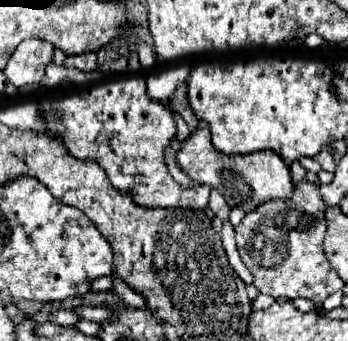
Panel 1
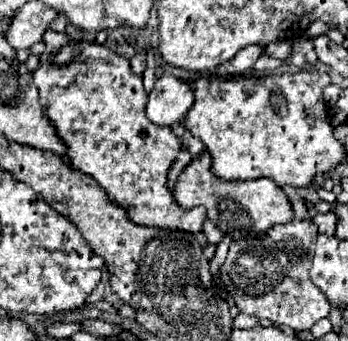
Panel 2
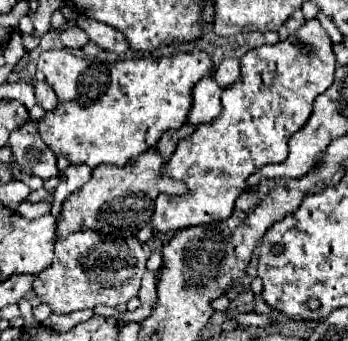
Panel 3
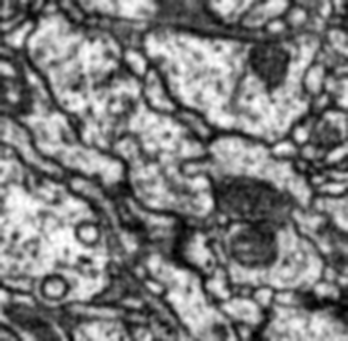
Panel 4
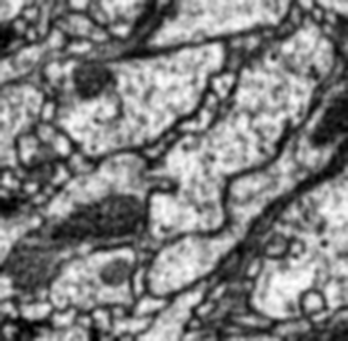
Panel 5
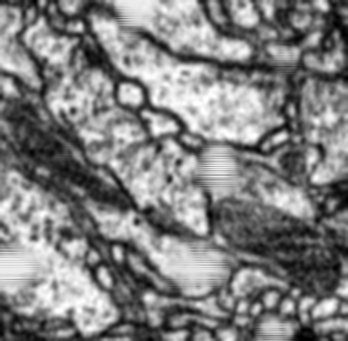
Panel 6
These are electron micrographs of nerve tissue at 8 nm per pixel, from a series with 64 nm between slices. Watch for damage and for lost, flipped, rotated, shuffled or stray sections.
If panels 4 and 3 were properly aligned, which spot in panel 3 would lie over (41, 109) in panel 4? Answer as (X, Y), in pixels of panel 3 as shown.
(321, 124)

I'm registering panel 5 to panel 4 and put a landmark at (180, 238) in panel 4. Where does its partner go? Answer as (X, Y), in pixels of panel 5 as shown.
(185, 256)

